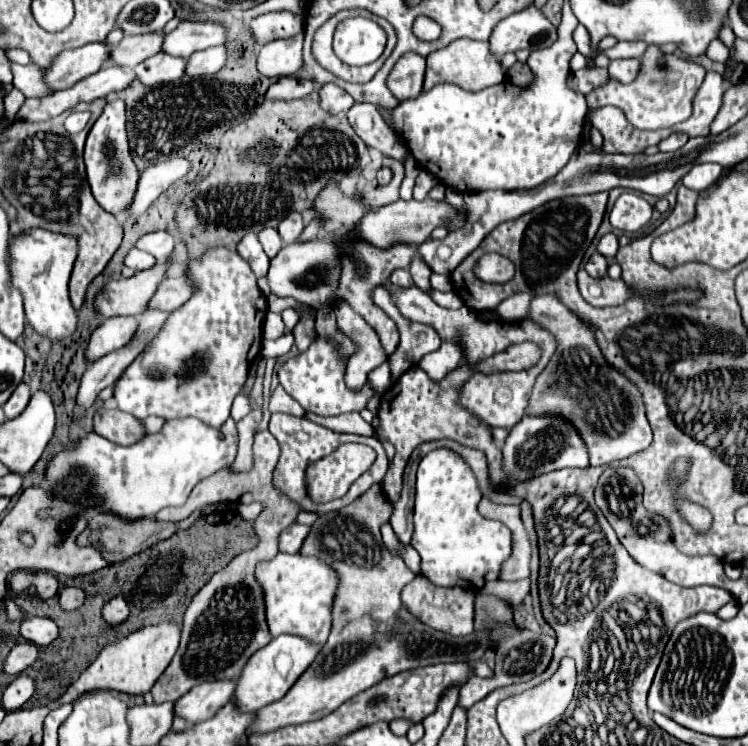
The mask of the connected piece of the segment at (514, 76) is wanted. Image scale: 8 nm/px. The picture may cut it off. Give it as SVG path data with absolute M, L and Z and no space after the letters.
M515 63L509 71L507 71L507 79L517 83L517 85L529 85L529 81L533 81L533 73L525 63Z

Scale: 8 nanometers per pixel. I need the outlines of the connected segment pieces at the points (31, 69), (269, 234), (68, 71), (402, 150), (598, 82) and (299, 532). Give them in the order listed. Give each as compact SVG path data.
M11 63L11 71L13 71L13 85L25 95L25 97L49 97L55 91L51 89L51 85L45 81L45 69L41 69L35 63L29 65L19 65L19 63Z
M263 229L263 231L259 233L259 241L261 241L263 251L267 253L269 259L275 257L275 255L281 251L281 247L283 247L283 241L281 241L277 229Z
M105 41L83 45L81 49L73 49L73 53L61 53L61 57L53 61L53 69L47 69L49 81L57 85L57 91L67 89L105 67L109 55L111 47Z
M355 103L347 111L347 119L367 147L379 149L385 157L391 159L404 159L407 150L405 141L400 135L393 133L393 129L389 129L389 125L381 119L377 107Z
M585 67L581 71L575 71L569 75L569 87L577 89L577 93L591 93L593 89L609 83L609 73L607 69L597 69L597 67Z
M293 523L289 529L285 529L285 533L281 533L281 541L279 541L279 551L283 553L297 553L305 541L305 537L309 535L311 525L303 525L303 523Z

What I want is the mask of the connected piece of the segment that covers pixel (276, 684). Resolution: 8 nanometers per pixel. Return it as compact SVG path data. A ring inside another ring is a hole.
M279 635L269 645L259 649L245 665L241 677L237 679L235 701L241 709L261 709L281 697L293 687L293 683L305 673L305 669L317 659L321 651L321 643L307 641L299 635Z

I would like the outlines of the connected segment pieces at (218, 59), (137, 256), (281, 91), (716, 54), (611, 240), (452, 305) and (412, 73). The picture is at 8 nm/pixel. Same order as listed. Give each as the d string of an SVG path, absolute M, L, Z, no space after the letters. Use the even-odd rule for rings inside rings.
M209 47L205 51L197 51L189 57L187 65L187 75L191 77L203 77L203 75L213 75L219 69L223 69L227 63L227 49L225 47Z
M131 249L129 255L125 257L125 265L135 269L135 271L143 271L143 269L149 269L155 265L155 257L151 257L149 253L145 251L139 251L139 249Z
M281 77L275 85L269 87L267 97L271 99L299 99L309 95L315 89L315 81L297 79L297 77Z
M713 39L709 45L707 45L707 51L705 55L711 59L711 61L719 61L719 63L725 63L729 59L729 49L725 47L725 43L721 39Z
M615 233L603 235L601 241L599 241L599 245L597 245L597 251L599 251L601 255L605 255L607 259L613 259L615 253L617 253L617 249L619 249L619 243L617 243L617 235L615 235Z
M433 291L433 301L439 305L439 307L447 307L447 309L459 309L463 305L461 297L455 293L455 291L449 291L449 293L437 293Z
M409 53L407 57L401 57L401 61L397 61L393 75L389 75L387 79L387 85L399 101L405 101L405 97L417 97L417 93L423 91L423 79L425 57Z

